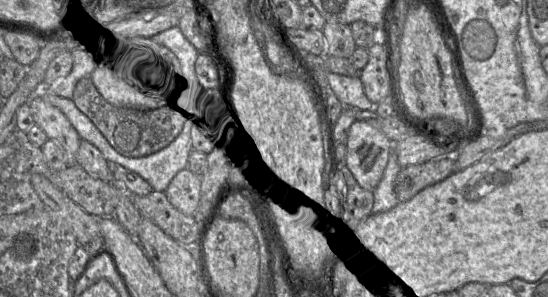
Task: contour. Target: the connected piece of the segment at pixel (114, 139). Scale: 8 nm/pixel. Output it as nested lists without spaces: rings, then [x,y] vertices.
[[[84,77],[77,83],[72,100],[110,145],[119,154],[129,158],[148,156],[170,145],[181,133],[187,115],[187,100],[182,89],[156,110],[128,109],[108,103],[97,91],[91,78]]]

